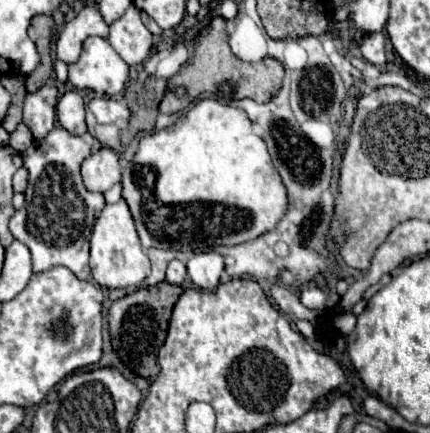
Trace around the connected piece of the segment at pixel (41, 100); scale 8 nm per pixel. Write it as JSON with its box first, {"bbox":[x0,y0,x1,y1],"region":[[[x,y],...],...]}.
{"bbox":[24,85,58,141],"region":[[[44,85],[40,91],[26,95],[24,123],[30,127],[36,141],[44,139],[44,135],[48,135],[54,129],[56,103],[58,103],[58,89],[54,85]]]}

